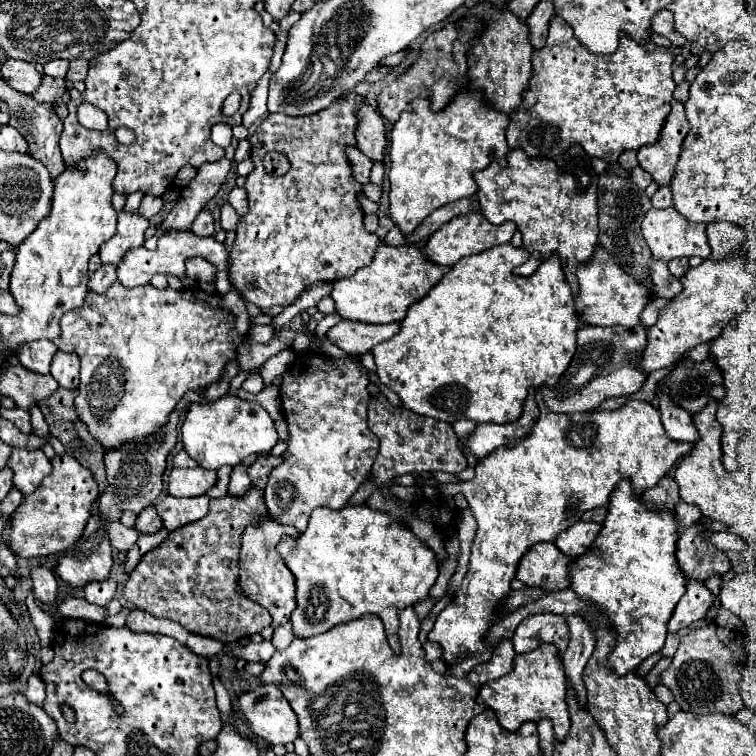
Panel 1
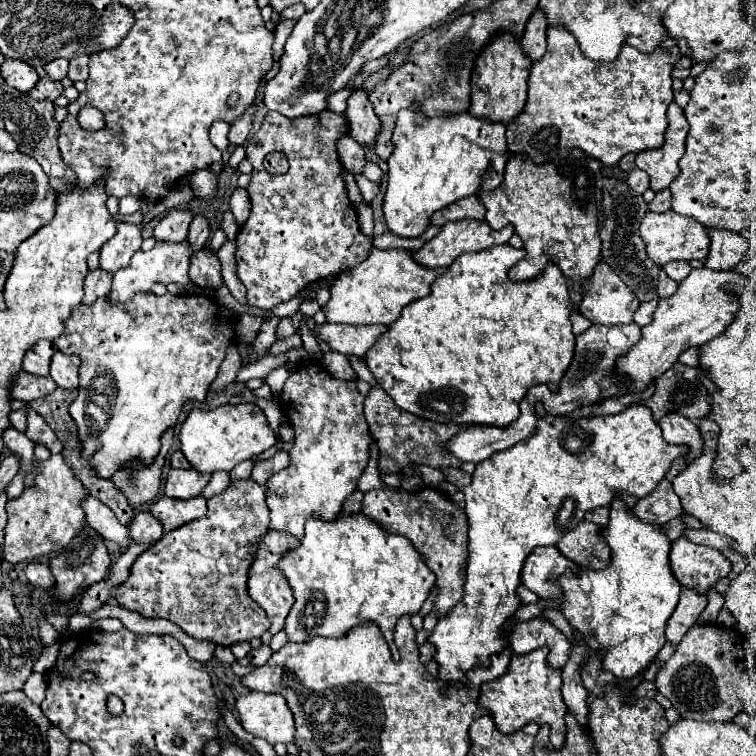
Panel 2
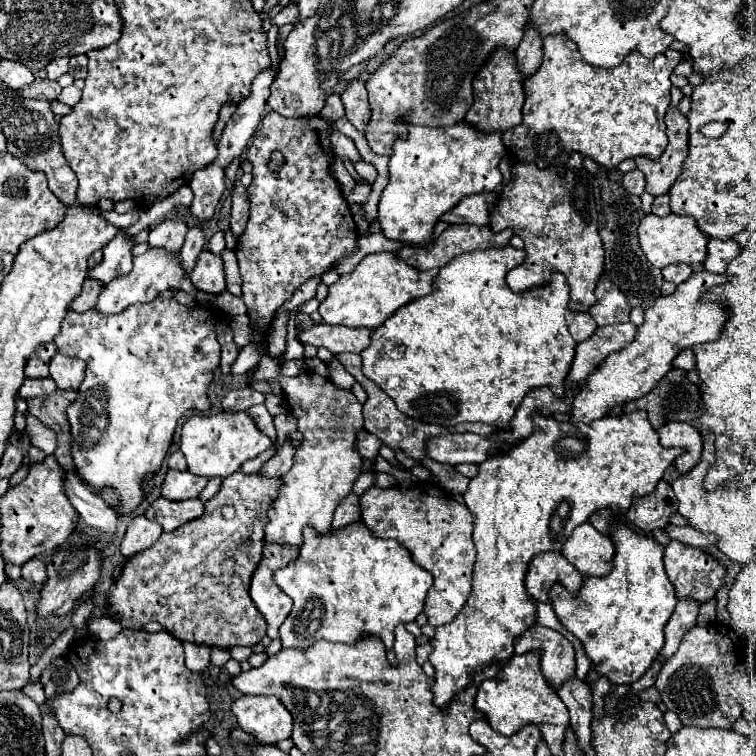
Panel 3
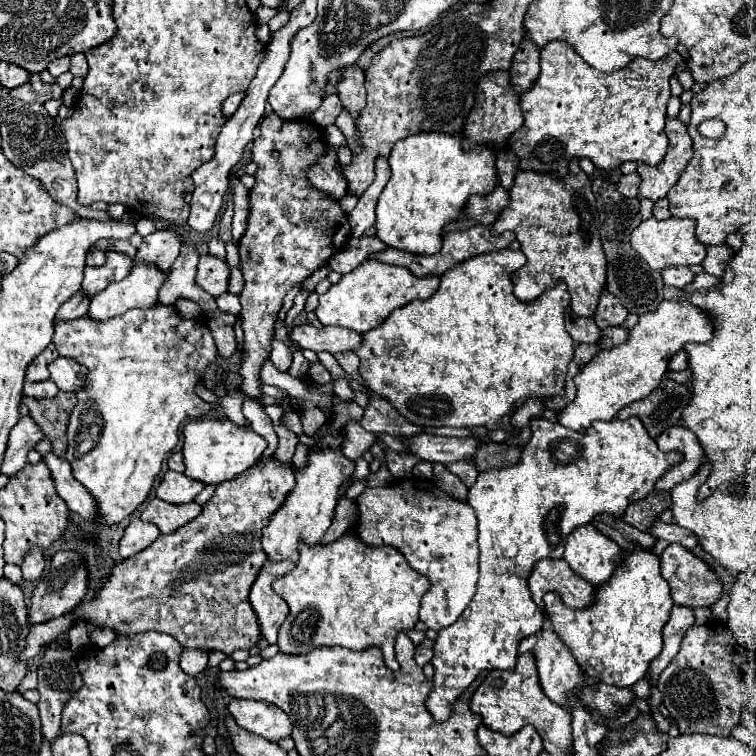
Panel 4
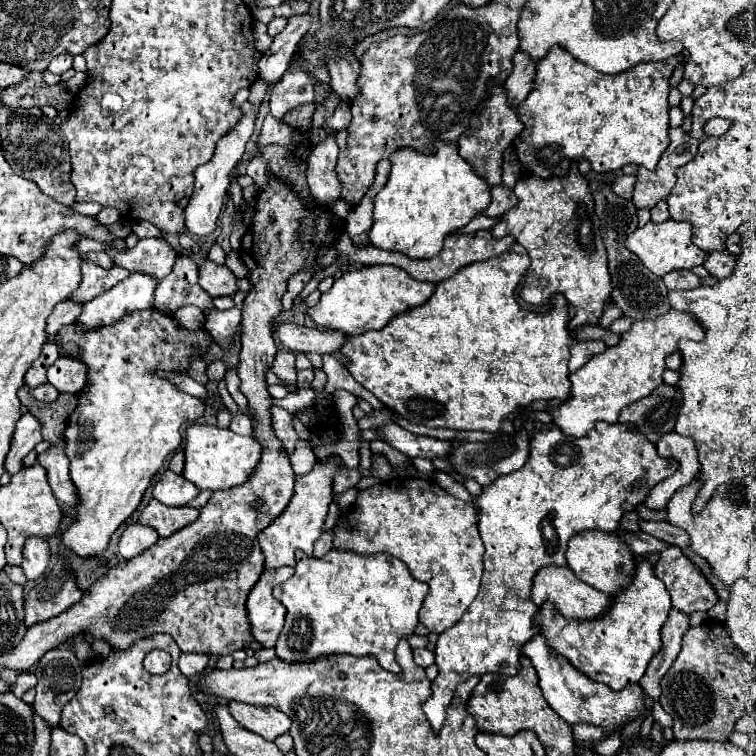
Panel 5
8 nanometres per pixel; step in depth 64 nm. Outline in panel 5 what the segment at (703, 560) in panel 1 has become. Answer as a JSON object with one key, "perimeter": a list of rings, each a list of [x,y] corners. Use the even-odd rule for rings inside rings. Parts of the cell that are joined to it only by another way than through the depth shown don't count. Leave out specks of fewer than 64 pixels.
{"perimeter":[[[678,546],[660,552],[660,560],[654,564],[654,576],[662,580],[670,592],[672,608],[684,614],[708,612],[718,602],[712,586]]]}

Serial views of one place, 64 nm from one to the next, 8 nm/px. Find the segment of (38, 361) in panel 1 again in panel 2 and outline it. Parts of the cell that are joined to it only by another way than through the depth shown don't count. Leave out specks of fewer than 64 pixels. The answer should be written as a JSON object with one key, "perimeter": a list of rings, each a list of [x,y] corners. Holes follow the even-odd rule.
{"perimeter":[[[40,340],[34,348],[30,348],[30,352],[24,356],[24,372],[34,374],[34,376],[48,376],[50,370],[50,358],[56,352],[54,342],[48,340]]]}

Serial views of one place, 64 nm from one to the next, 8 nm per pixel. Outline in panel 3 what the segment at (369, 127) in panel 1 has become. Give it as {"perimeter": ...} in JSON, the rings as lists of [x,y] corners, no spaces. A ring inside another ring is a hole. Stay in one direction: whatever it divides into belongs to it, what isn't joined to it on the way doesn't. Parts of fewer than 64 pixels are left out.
{"perimeter":[[[362,78],[350,80],[340,98],[342,98],[344,108],[346,108],[346,118],[348,118],[360,132],[364,132],[364,126],[368,124],[368,112],[370,112],[366,88],[364,88],[364,80],[362,80]]]}

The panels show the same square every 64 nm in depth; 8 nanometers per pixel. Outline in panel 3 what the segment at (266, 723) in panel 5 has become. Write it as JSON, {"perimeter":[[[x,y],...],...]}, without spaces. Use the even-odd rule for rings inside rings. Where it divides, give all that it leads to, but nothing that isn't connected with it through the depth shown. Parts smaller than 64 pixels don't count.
{"perimeter":[[[240,696],[232,702],[238,726],[266,744],[290,738],[292,716],[274,696]]]}

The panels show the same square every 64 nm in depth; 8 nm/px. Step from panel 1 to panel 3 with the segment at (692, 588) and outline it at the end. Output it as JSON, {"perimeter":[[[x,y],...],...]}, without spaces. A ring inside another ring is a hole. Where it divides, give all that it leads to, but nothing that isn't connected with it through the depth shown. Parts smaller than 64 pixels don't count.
{"perimeter":[[[678,600],[674,614],[670,616],[670,620],[666,624],[666,644],[660,652],[662,660],[668,660],[678,650],[682,636],[696,624],[698,606],[700,604],[692,604],[692,600]]]}

